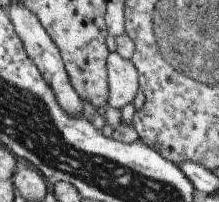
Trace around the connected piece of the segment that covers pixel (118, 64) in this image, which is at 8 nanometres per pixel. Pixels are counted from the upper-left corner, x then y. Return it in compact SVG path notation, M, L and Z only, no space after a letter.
M109 53L106 60L108 74L107 107L123 110L126 105L133 104L140 88L138 72L135 65L124 59L119 53Z

